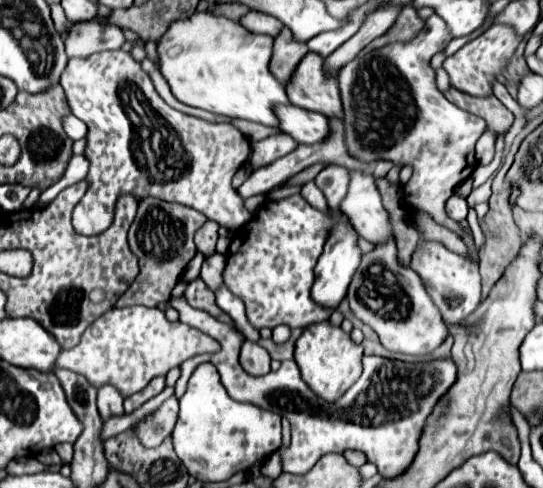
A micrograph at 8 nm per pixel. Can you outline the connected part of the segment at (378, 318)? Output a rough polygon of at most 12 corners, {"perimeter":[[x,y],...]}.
{"perimeter":[[390,237],[362,255],[350,311],[388,351],[432,353],[448,329]]}

